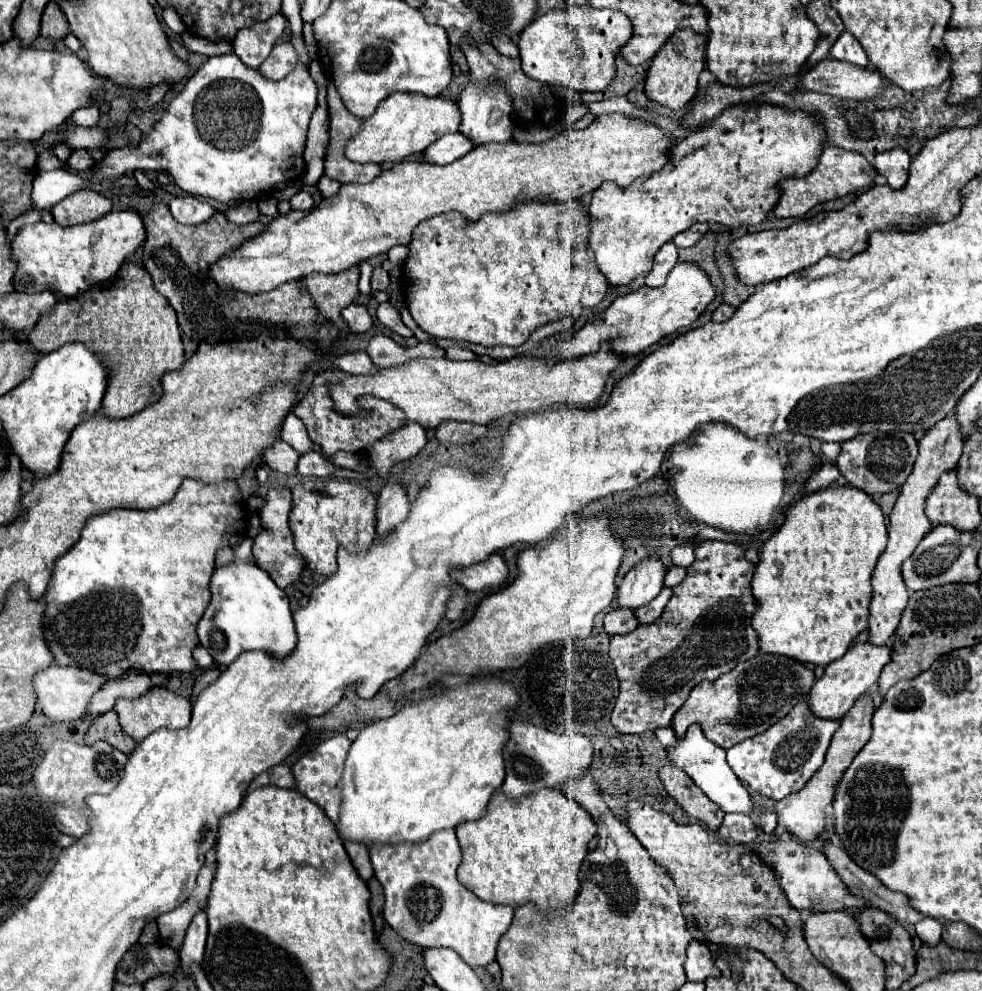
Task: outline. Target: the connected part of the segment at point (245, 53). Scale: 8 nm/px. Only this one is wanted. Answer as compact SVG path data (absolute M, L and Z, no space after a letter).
M279 13L267 21L257 21L249 29L237 31L233 39L233 53L247 65L259 67L271 53L271 47L285 31L285 17Z

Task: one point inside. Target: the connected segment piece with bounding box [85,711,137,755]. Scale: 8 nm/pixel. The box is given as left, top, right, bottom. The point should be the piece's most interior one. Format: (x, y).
(106, 727)

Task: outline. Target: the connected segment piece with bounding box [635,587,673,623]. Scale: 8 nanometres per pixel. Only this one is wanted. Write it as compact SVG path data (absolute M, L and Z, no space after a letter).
M663 587L663 591L661 591L651 603L647 603L647 605L643 605L643 607L639 607L639 609L635 611L635 615L639 617L639 621L641 621L641 623L651 623L651 621L655 621L655 619L661 615L663 607L667 605L667 601L671 599L671 595L673 595L673 589Z

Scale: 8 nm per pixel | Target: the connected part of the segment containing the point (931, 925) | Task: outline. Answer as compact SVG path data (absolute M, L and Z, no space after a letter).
M925 917L923 921L919 921L915 925L915 931L923 943L939 943L941 941L941 923L931 917Z

